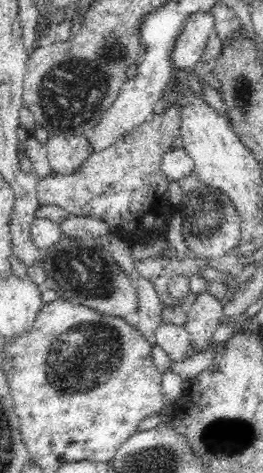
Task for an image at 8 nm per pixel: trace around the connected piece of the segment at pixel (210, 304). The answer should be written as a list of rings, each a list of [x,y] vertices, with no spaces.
[[[209,293],[197,294],[194,303],[187,309],[185,329],[189,332],[192,348],[199,351],[207,349],[212,343],[212,336],[218,327],[219,319],[224,316],[221,300]]]

